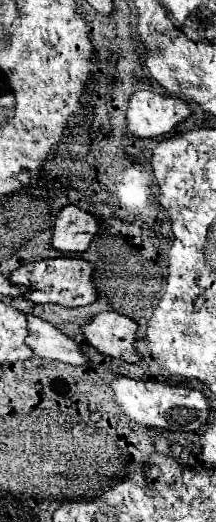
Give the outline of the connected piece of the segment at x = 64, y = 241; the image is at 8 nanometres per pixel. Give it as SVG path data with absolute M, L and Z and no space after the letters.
M72 205L64 207L56 217L50 247L66 253L82 253L98 229L100 225L90 213Z

